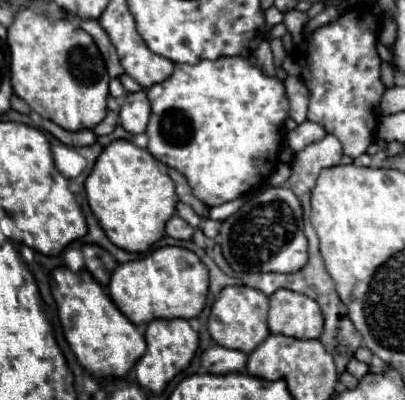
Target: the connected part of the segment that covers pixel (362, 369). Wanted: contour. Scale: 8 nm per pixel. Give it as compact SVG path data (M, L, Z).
M351 359L349 365L347 365L347 373L351 373L357 379L363 379L369 373L369 365L367 363L361 363L357 359Z

